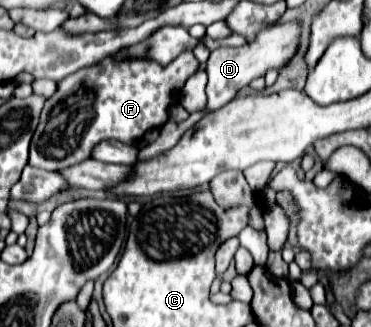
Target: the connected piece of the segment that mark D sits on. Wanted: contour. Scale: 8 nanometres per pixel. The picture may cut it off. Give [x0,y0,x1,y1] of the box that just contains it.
[207,22,299,112]

